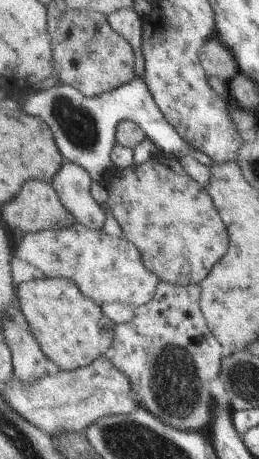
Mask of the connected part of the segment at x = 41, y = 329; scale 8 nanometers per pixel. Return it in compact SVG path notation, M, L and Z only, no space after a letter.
M44 277L22 284L18 287L19 304L26 324L30 326L38 339L40 346L50 359L62 369L89 367L94 360L100 359L108 352L108 348L115 343L118 325L106 316L102 305L95 303L86 295L77 282L66 277Z

